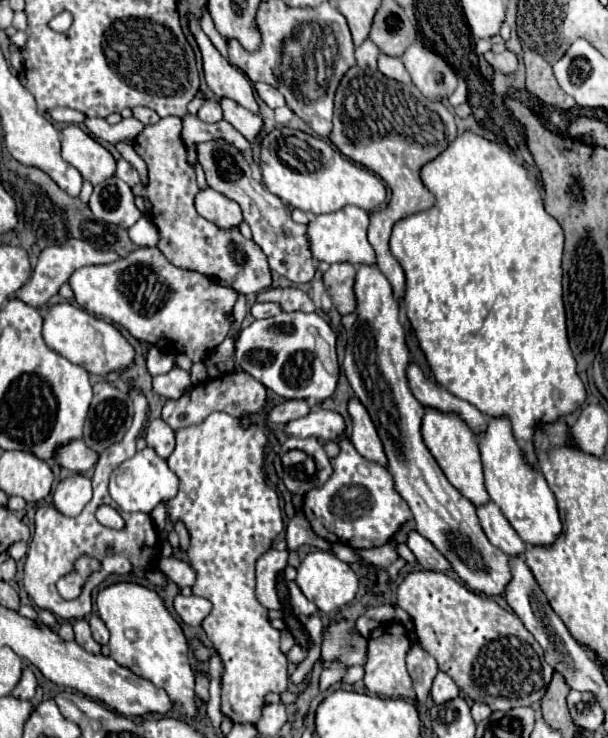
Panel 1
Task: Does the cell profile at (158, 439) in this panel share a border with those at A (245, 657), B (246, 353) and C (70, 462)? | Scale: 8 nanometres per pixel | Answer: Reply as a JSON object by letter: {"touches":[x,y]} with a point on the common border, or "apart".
{"A":{"touches":[175,446]},"B":"apart","C":"apart"}

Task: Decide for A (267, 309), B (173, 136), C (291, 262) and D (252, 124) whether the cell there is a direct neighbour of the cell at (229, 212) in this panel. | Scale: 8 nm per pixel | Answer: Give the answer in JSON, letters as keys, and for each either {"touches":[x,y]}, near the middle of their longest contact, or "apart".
{"A":"apart","B":{"touches":[207,219]},"C":{"touches":[228,198]},"D":"apart"}

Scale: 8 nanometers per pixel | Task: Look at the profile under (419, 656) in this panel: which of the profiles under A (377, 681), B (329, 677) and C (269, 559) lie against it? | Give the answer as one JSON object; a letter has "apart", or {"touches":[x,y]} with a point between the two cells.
{"A":{"touches":[407,669]},"B":"apart","C":"apart"}

